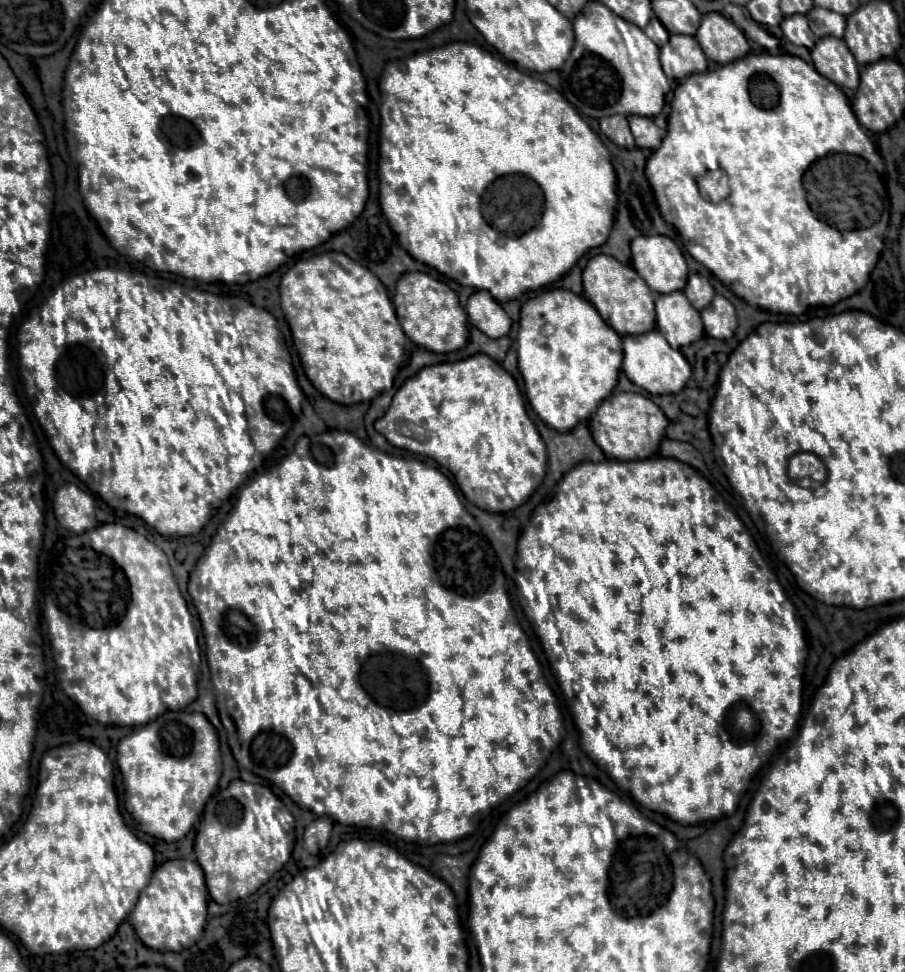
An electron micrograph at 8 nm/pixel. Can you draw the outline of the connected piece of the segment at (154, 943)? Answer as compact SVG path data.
M167 860L159 866L147 888L139 894L137 906L133 908L129 922L133 924L141 942L153 950L179 952L193 946L203 934L207 918L207 886L203 870L193 860Z

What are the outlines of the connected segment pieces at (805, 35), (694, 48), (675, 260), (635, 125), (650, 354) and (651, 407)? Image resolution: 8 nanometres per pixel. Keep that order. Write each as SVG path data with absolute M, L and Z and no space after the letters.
M793 14L793 16L785 16L781 22L781 30L785 34L785 38L797 46L805 46L805 48L813 48L815 44L815 34L811 32L807 18L803 14Z
M671 34L669 42L661 48L661 66L667 78L683 80L693 72L705 72L707 58L693 36Z
M637 236L631 242L631 264L653 292L669 294L683 290L687 262L669 236Z
M629 116L629 126L639 148L657 148L663 140L663 130L645 116Z
M657 330L639 336L623 336L623 354L623 372L633 384L649 394L677 394L691 376L687 358L679 350L671 348L671 344Z
M615 392L605 398L591 416L591 434L595 444L615 460L639 460L657 454L659 442L665 434L667 418L657 404L647 396L635 392Z

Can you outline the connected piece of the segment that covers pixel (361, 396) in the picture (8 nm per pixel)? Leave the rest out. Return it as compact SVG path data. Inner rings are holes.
M323 252L295 262L295 266L283 274L279 294L281 310L291 326L305 374L323 396L339 404L357 404L369 402L373 396L393 386L404 361L405 334L385 286L371 270L347 258L343 252Z

